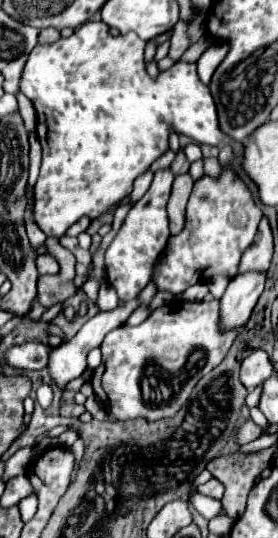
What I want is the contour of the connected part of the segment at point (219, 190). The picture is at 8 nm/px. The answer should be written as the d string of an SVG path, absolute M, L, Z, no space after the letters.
M224 146L220 150L220 180L204 176L194 184L186 206L186 226L178 236L172 236L166 248L166 258L162 264L154 266L152 280L160 290L170 290L172 294L184 292L192 284L206 282L214 274L228 274L230 278L238 272L238 262L244 250L252 244L258 224L262 220L262 210L256 206L250 190L242 180L238 180L228 166L232 158L232 148Z

